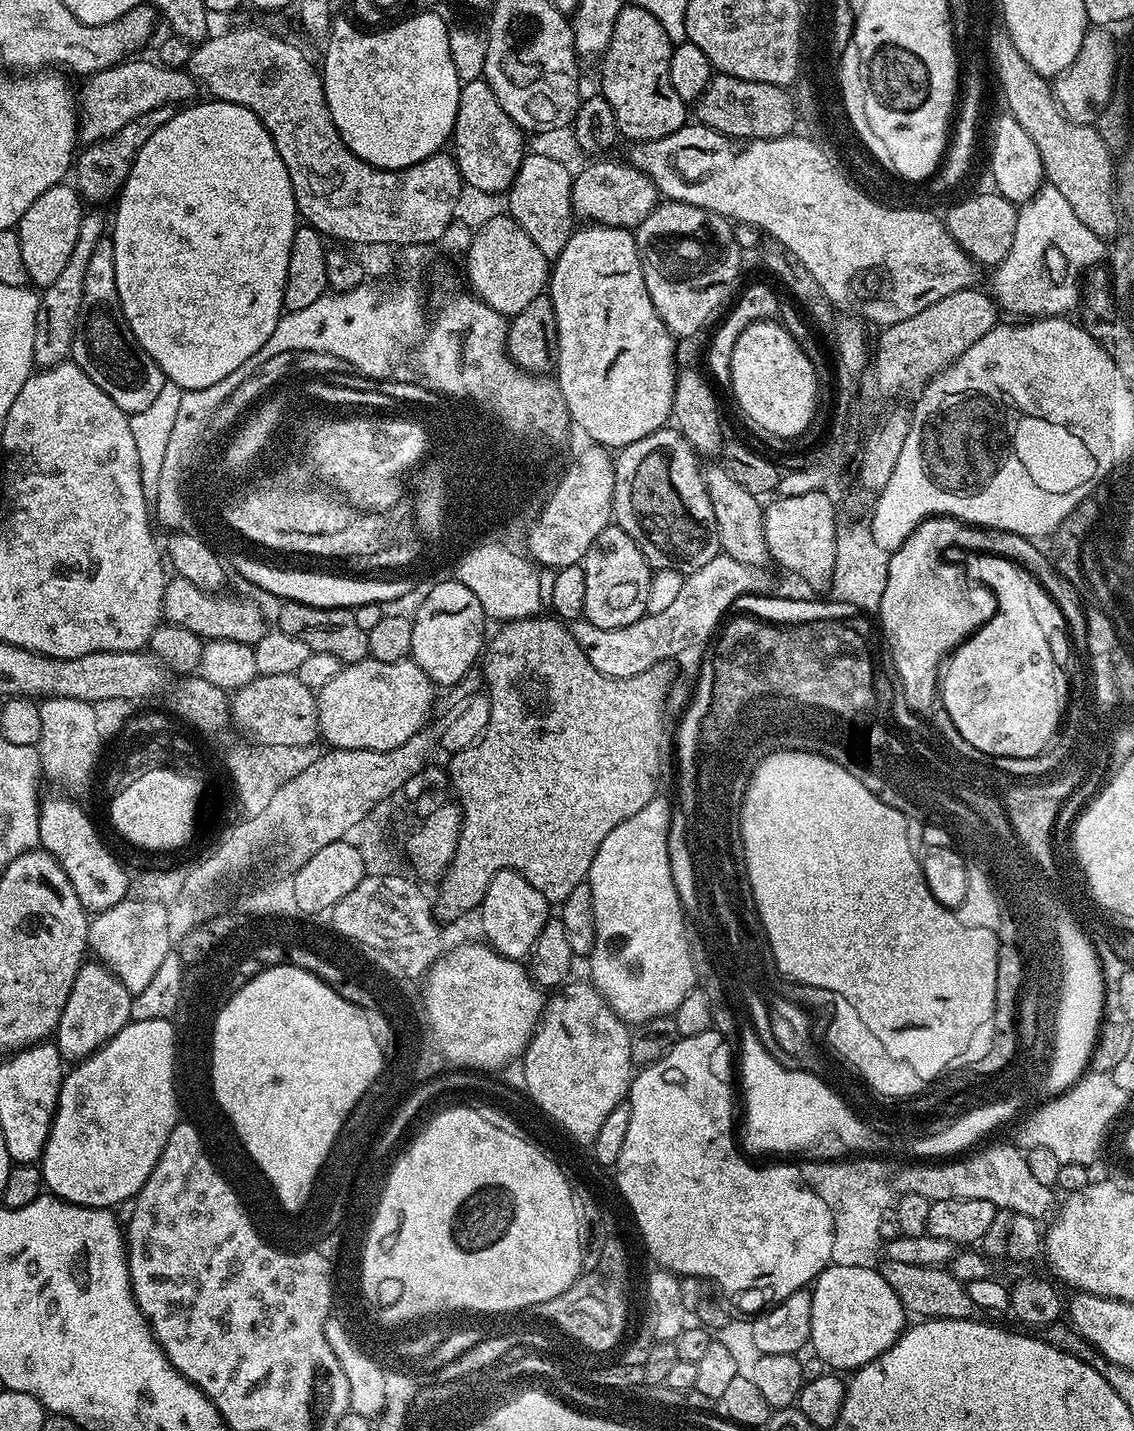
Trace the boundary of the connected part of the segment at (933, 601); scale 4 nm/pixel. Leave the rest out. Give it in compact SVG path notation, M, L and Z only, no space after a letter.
M929 516L927 520L917 524L916 530L910 533L906 542L902 542L898 551L889 555L886 590L882 605L882 617L884 616L882 640L885 645L891 640L894 640L896 644L910 644L910 664L912 664L910 668L916 668L918 676L924 676L924 698L930 698L930 686L938 686L942 675L941 665L945 663L946 657L972 635L970 626L976 622L976 618L970 620L972 608L960 596L958 586L952 584L952 572L957 565L944 561L940 557L940 552L946 551L947 548L966 548L965 550L971 550L973 553L992 553L1003 557L1008 562L1016 556L1026 556L1026 560L1030 560L1034 552L1028 556L1018 550L1020 546L1024 546L1022 537L1022 532L1007 532L1001 528L973 526L963 520L956 520L952 516Z

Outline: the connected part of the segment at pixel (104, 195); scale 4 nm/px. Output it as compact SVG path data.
M155 108L152 111L147 111L146 114L140 115L138 120L132 120L114 135L85 147L84 152L82 150L79 153L74 164L74 176L76 172L74 184L78 193L87 203L104 202L110 197L110 199L115 197L123 180L132 168L137 150L149 140L150 135L154 134L156 129L163 126L167 116L168 112L165 108Z

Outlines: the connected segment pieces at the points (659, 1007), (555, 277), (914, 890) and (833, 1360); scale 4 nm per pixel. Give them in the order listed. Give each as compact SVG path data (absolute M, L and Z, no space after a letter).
M658 794L642 810L638 810L637 814L631 816L624 825L610 830L610 834L606 834L606 838L602 838L602 846L598 846L598 854L594 854L594 862L588 871L586 883L588 883L592 891L594 926L596 927L596 941L592 943L592 950L586 957L588 972L592 975L589 976L590 982L600 991L600 997L614 1010L614 1014L618 1014L620 1019L629 1026L645 1024L650 1018L675 1013L676 1007L682 1002L682 998L686 998L686 994L690 994L690 990L697 987L698 984L697 965L694 962L690 963L692 956L687 952L690 944L688 942L688 930L684 927L684 904L680 901L680 892L676 889L675 878L672 877L674 865L668 853L668 842L662 842L662 840L668 840L668 838L662 838L662 836L668 836L669 832L673 831L673 828L672 802L664 794Z
M589 223L573 231L566 242L565 249L550 268L550 283L547 285L547 295L552 297L554 314L556 315L556 349L554 352L554 379L560 385L560 397L568 407L568 415L573 425L577 424L593 445L619 450L627 444L638 442L658 429L665 427L672 416L672 399L675 394L675 382L678 369L676 362L676 344L672 332L664 325L662 318L654 310L654 302L650 302L650 294L646 290L646 282L640 265L640 251L636 245L635 235L626 228L611 228L605 224Z
M770 760L768 768L760 768L760 784L752 786L752 792L748 792L748 808L744 808L744 840L748 840L748 868L752 868L752 884L756 884L756 896L760 896L760 912L764 912L764 920L768 920L768 932L772 932L772 946L776 956L773 962L781 977L789 976L792 980L797 980L800 984L809 984L813 990L825 988L826 990L840 989L847 994L848 999L856 1003L856 1008L862 1009L864 1021L872 1024L872 1029L884 1038L886 1032L890 1032L888 1036L888 1046L894 1046L896 1052L902 1052L906 1056L912 1056L912 1060L920 1062L922 1072L928 1072L928 1068L924 1070L926 1064L930 1064L932 1058L936 1056L952 1056L952 1048L960 1048L960 1040L968 1040L975 1028L979 1024L984 1024L985 1018L990 1018L990 1014L994 1013L998 1005L998 989L996 989L996 943L999 940L992 940L992 936L988 936L988 932L975 932L969 928L960 928L960 923L946 918L943 910L937 910L936 901L938 898L931 893L930 886L927 882L920 884L920 869L917 868L916 859L913 859L912 848L908 846L907 836L904 836L904 824L898 822L899 810L892 808L887 804L886 800L880 800L874 793L858 778L854 778L854 774L850 774L840 764L835 764L832 760L827 760L824 766L816 766L810 760Z
M829 1264L810 1288L812 1317L810 1348L832 1370L855 1370L880 1356L900 1337L906 1313L898 1294L890 1290L883 1271L862 1266Z

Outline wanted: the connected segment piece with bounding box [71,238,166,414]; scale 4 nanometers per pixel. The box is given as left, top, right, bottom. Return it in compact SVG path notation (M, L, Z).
M105 238L96 245L90 258L90 266L86 266L82 306L84 307L82 323L77 331L76 341L72 343L71 359L124 412L131 414L138 410L146 410L146 406L151 406L154 398L158 398L166 377L164 371L154 362L154 358L150 358L150 354L142 350L124 317L118 298L118 282L114 278L114 250L111 239Z

